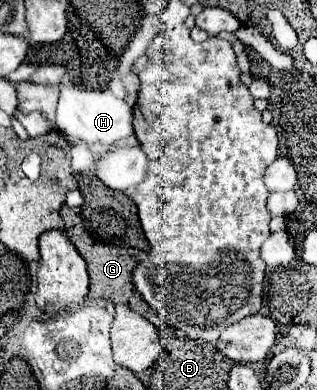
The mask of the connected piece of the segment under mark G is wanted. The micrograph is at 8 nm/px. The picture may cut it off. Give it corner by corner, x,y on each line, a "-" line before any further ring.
67,205
61,207
61,219
65,223
65,233
67,237
71,239
71,243
75,245
75,249
79,251
79,255
85,259
87,263
87,269
89,269
89,279
91,279
91,285
89,285
89,297
91,299
109,299
113,303
123,303
127,305
129,309
135,311
135,295
137,295
137,311
143,311
143,317
149,319
151,323
155,323
159,329
165,327
161,323
161,317
159,313
155,313
155,309
151,309
151,305
147,305
147,301
143,301
139,297
139,291
135,289
133,285
133,269
137,267
139,263
139,249
133,249
133,247
119,247
119,245
109,245
109,243
101,243
101,241
95,241
85,229
83,229
83,223
81,223
81,217
79,217
79,211
77,209
69,209

